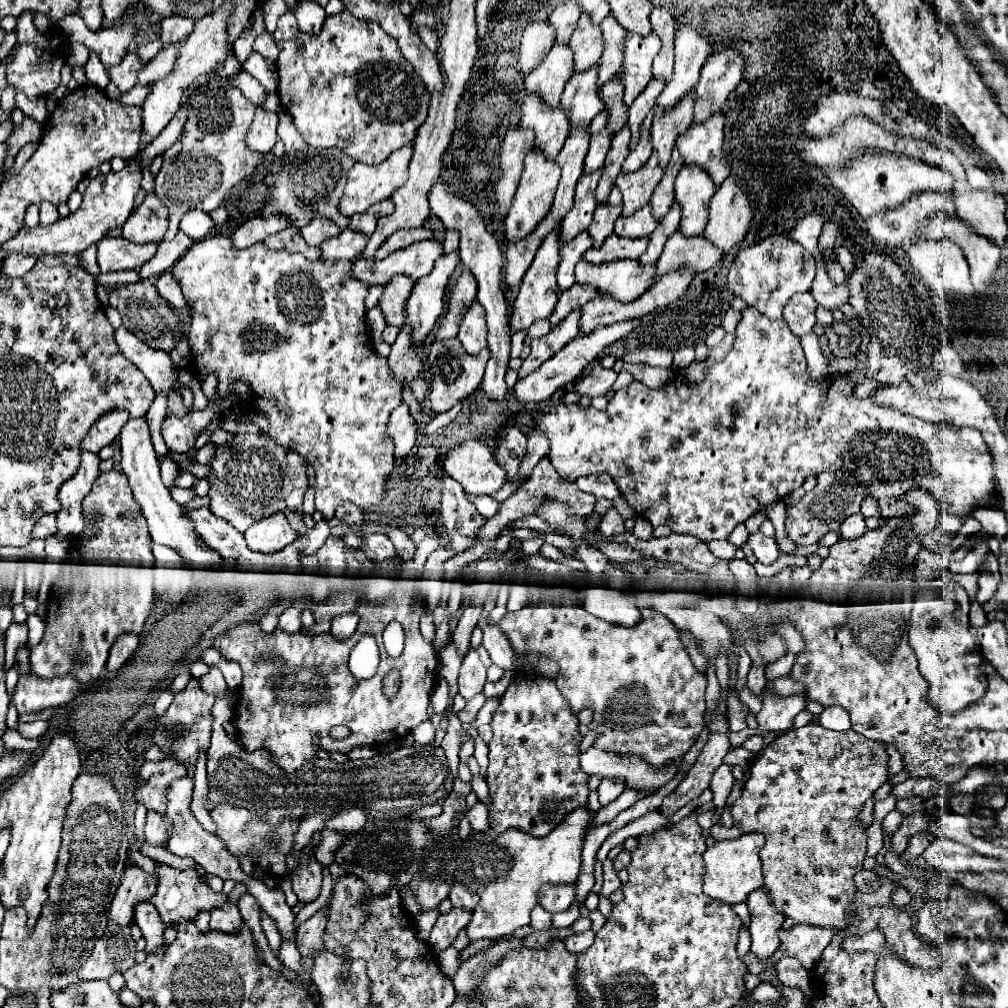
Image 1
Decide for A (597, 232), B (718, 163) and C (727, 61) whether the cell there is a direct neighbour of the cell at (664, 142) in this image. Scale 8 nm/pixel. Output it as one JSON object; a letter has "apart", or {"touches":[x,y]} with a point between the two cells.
{"A":"apart","B":{"touches":[682,133]},"C":{"touches":[693,106]}}

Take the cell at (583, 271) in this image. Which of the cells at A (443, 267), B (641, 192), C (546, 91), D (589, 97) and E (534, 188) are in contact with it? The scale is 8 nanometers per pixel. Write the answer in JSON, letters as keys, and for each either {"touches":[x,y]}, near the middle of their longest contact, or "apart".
{"A":"apart","B":"apart","C":"apart","D":"apart","E":"apart"}

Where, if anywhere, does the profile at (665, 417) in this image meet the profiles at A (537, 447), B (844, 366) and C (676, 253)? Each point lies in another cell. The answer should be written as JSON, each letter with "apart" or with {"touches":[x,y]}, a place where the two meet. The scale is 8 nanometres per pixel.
{"A":{"touches":[547,439]},"B":{"touches":[838,374]},"C":"apart"}

